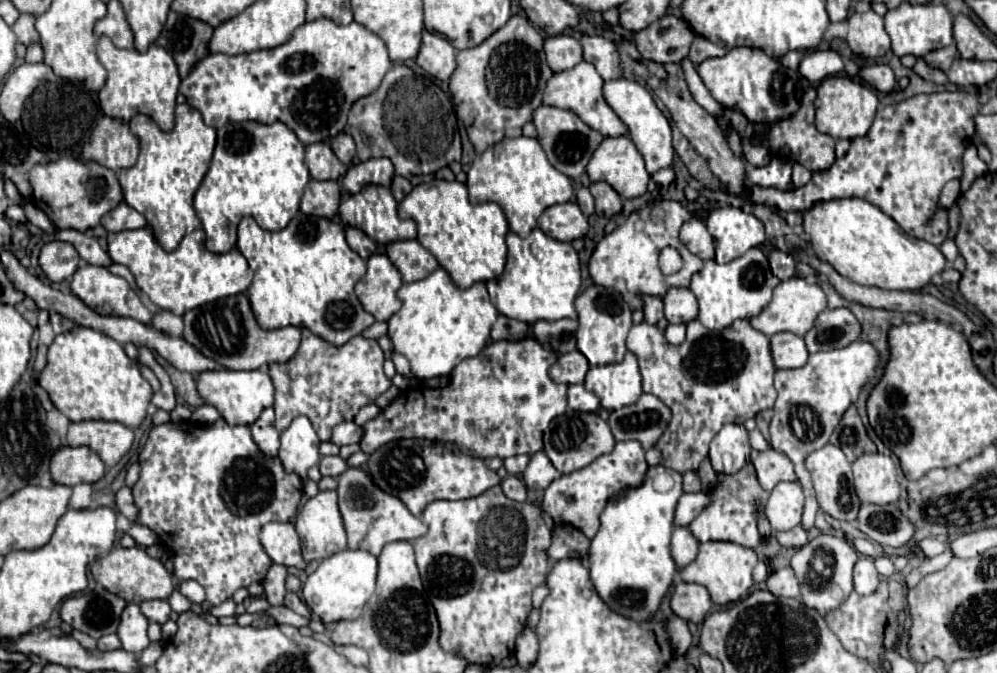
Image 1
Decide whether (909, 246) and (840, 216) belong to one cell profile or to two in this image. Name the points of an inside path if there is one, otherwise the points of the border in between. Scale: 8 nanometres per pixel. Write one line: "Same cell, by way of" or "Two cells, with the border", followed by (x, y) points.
Same cell, by way of (903, 241), (874, 232)

